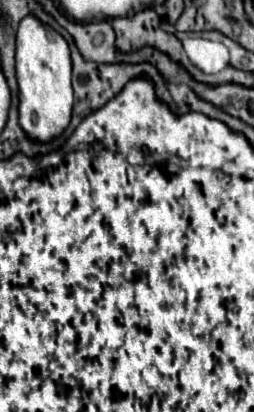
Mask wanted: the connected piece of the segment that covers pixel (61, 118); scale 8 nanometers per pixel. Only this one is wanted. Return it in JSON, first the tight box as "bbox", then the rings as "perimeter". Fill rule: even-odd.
{"bbox":[16,16,74,142],"perimeter":[[[26,16],[16,32],[16,80],[20,90],[18,122],[24,134],[32,142],[50,142],[60,136],[70,124],[74,105],[70,48],[58,32],[34,16]]]}

